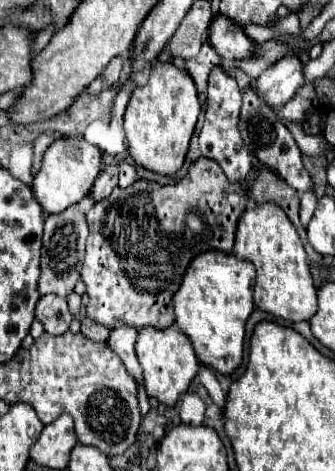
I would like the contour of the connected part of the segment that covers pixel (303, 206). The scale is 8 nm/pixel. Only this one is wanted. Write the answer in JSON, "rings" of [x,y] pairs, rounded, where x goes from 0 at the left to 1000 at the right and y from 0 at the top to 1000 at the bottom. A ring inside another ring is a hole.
{"rings":[[[913,406],[913,410],[901,410],[901,418],[896,418],[896,473],[913,482],[919,478],[919,469],[931,465],[931,456],[937,456],[937,444],[943,444],[943,414],[937,414],[937,406]]]}

